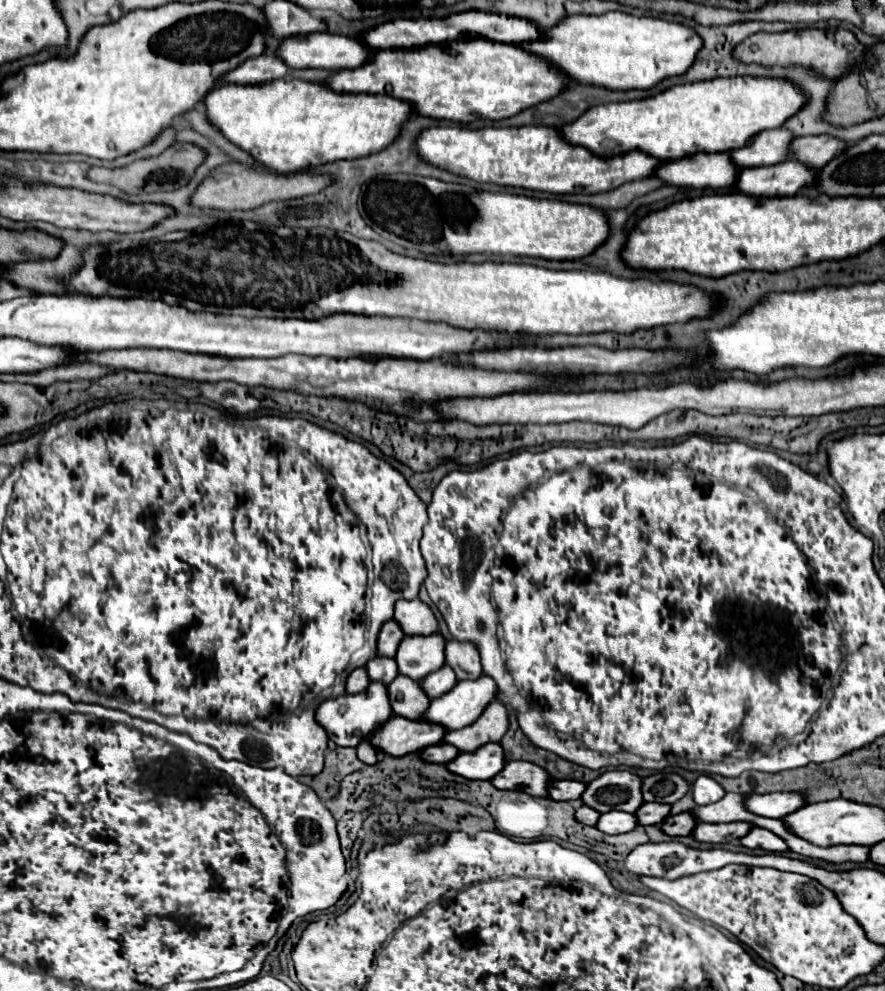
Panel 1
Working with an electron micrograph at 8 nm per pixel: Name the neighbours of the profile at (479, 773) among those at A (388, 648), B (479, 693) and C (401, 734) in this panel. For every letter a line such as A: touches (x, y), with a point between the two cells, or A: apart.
A: apart
B: apart
C: apart

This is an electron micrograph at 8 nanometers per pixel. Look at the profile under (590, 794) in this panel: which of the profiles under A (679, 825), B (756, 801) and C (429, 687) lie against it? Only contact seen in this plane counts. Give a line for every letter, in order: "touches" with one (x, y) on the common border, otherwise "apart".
A: apart
B: apart
C: apart

